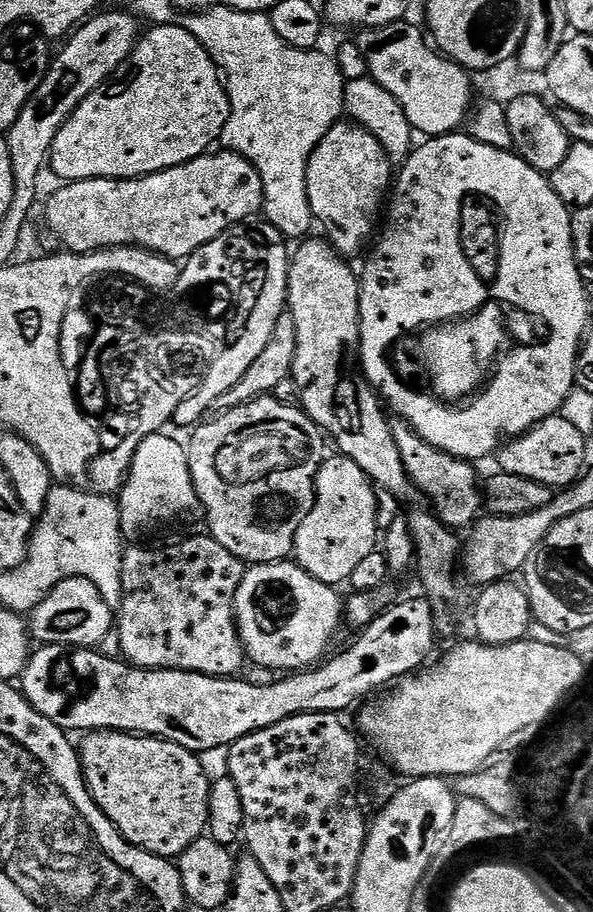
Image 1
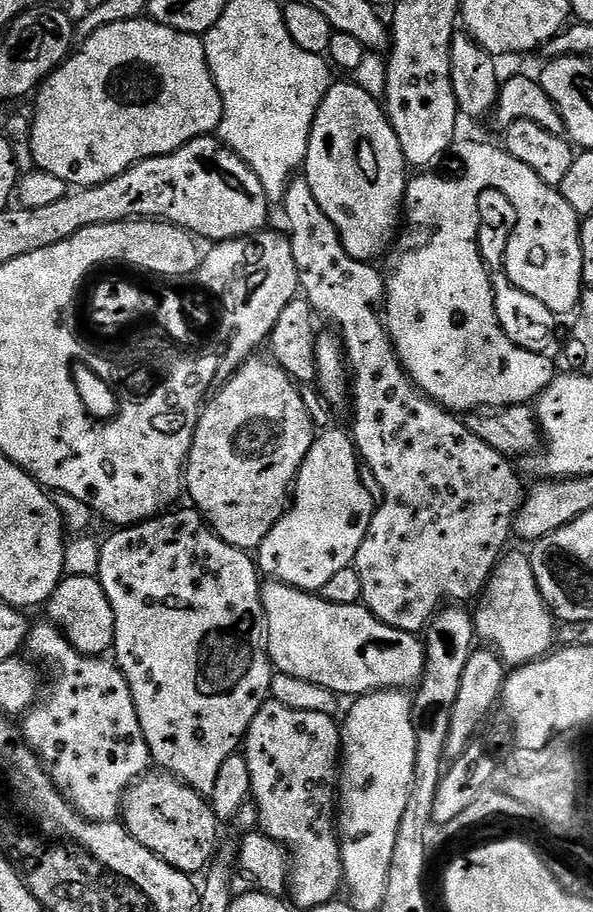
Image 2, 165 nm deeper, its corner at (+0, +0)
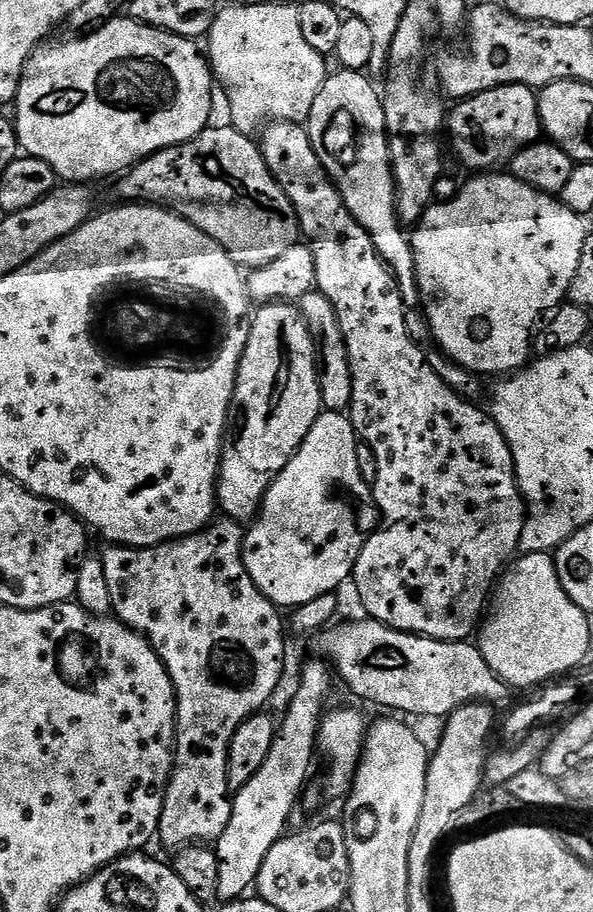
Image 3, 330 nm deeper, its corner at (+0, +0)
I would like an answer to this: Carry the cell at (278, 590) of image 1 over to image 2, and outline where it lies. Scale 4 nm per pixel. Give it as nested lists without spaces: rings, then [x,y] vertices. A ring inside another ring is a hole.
[[[273,579],[261,587],[260,601],[264,607],[268,657],[272,659],[272,667],[279,675],[281,672],[284,676],[293,676],[308,684],[317,684],[328,692],[337,692],[347,698],[385,690],[408,690],[419,685],[424,676],[424,645],[421,637],[382,623],[363,603],[350,606],[332,604],[323,595],[304,592]]]

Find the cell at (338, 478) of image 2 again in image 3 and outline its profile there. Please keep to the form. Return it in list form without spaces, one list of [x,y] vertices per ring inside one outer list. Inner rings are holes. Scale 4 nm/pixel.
[[[321,411],[320,416],[314,422],[314,426],[310,426],[310,434],[306,434],[306,438],[302,442],[302,446],[294,454],[294,458],[290,458],[290,462],[282,470],[282,474],[278,474],[278,478],[268,488],[260,506],[258,515],[251,521],[250,527],[245,531],[244,543],[242,545],[242,555],[244,565],[250,574],[250,578],[254,582],[254,586],[258,586],[258,590],[265,598],[271,600],[273,604],[284,610],[291,610],[302,606],[306,602],[310,602],[313,598],[322,598],[322,594],[330,594],[339,589],[339,584],[343,580],[347,581],[352,574],[352,568],[356,564],[358,554],[362,550],[366,537],[375,529],[378,523],[378,509],[374,499],[374,492],[370,485],[362,478],[362,473],[358,471],[358,450],[356,449],[358,437],[351,419],[343,412]]]

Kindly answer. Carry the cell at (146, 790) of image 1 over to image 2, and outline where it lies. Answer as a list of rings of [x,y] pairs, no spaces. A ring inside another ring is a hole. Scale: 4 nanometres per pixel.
[[[145,775],[128,789],[122,809],[124,827],[132,837],[142,842],[142,846],[146,846],[146,850],[160,856],[180,872],[203,873],[217,855],[216,839],[221,828],[211,803],[174,776],[152,775]]]

